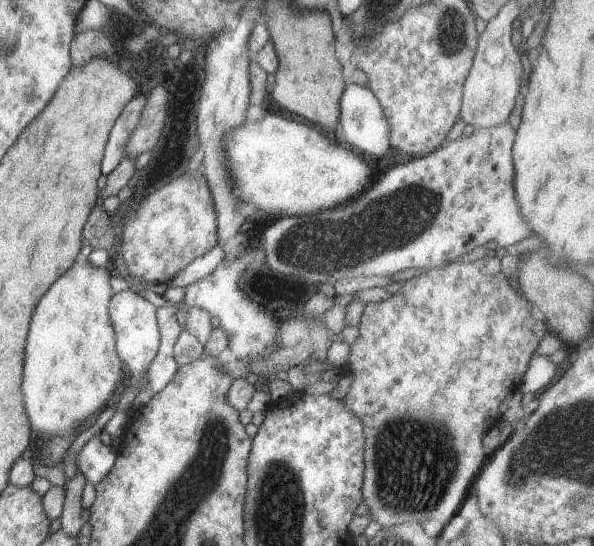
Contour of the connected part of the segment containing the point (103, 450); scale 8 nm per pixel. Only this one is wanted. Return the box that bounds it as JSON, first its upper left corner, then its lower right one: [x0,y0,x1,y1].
[75,434,117,486]

